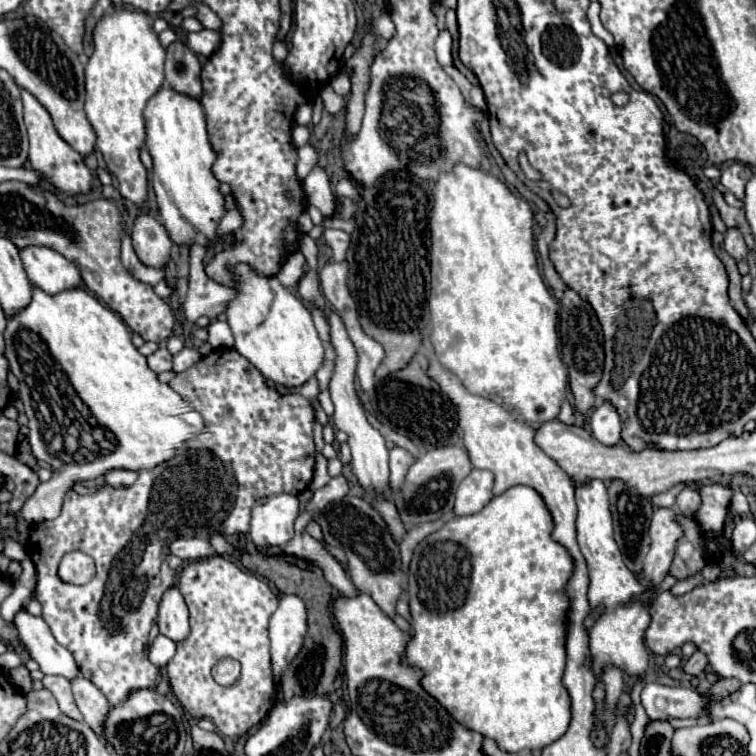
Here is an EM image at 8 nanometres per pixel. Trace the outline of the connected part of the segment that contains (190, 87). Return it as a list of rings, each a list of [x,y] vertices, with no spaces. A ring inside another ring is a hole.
[[[175,41],[167,47],[165,81],[173,91],[197,101],[201,99],[201,63],[197,55],[181,41]]]

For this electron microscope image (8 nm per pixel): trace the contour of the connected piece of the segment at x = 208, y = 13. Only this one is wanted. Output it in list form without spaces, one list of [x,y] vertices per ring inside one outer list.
[[[197,5],[197,15],[195,17],[201,21],[201,25],[205,29],[215,29],[215,31],[221,29],[221,19],[209,7],[205,7],[205,5]]]

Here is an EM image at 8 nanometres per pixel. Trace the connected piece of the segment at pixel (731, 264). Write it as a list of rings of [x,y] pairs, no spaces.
[[[713,231],[713,247],[715,247],[715,253],[719,255],[719,259],[723,261],[725,269],[727,269],[727,275],[729,275],[729,299],[733,303],[733,307],[739,311],[739,315],[751,323],[753,317],[751,317],[751,311],[749,307],[745,305],[743,301],[743,289],[741,289],[741,273],[737,269],[737,263],[735,259],[723,249],[723,235],[719,231]]]

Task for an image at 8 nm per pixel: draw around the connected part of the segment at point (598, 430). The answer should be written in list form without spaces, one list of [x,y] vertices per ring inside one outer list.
[[[603,401],[595,409],[595,413],[591,417],[591,429],[593,429],[593,437],[607,447],[613,447],[621,441],[619,415],[615,413],[615,409],[611,409],[611,405],[607,405],[607,401]]]

